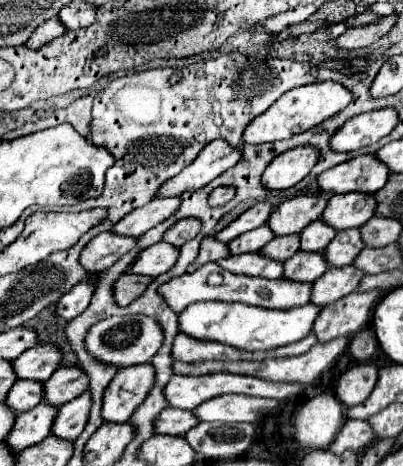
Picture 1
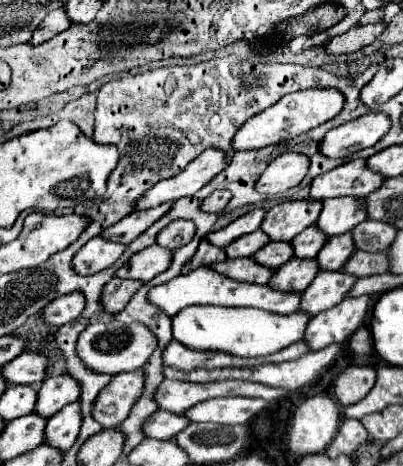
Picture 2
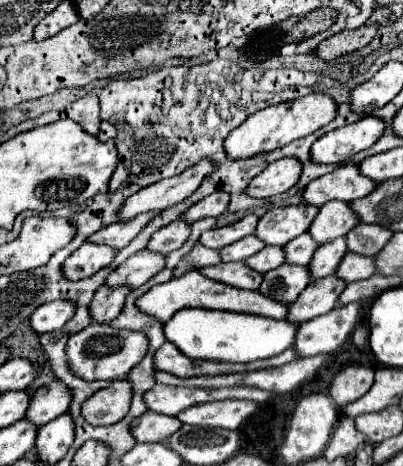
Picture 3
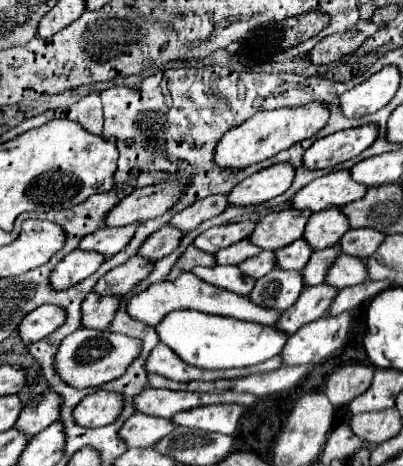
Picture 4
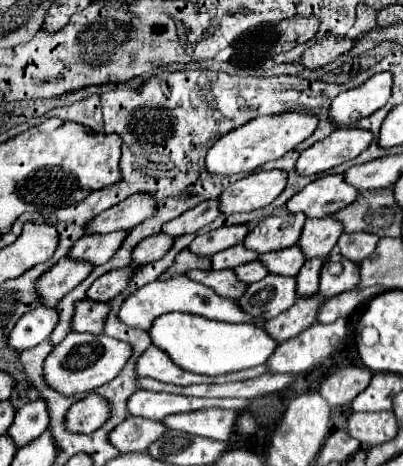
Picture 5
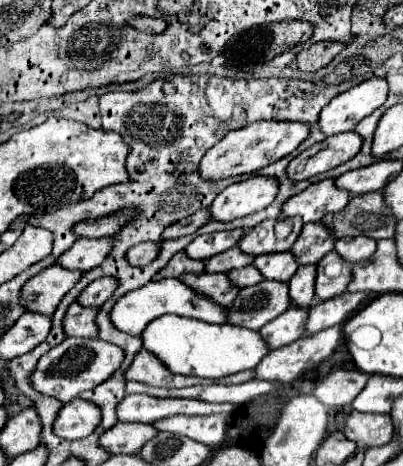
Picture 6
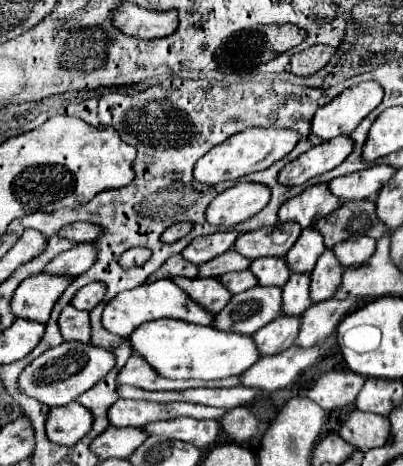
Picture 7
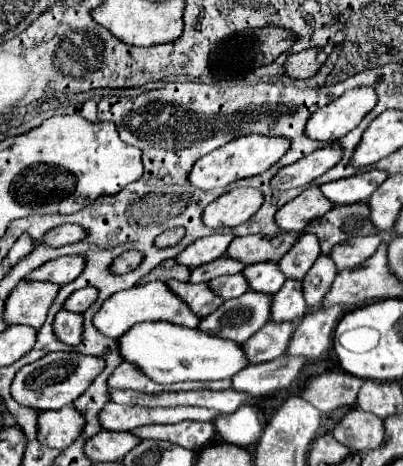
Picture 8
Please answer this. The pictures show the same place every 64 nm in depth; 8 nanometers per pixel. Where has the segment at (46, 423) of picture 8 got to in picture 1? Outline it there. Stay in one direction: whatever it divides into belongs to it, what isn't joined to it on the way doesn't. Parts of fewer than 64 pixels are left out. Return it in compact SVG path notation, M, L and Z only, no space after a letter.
M150 364L118 370L108 388L104 390L102 420L114 424L128 422L132 412L148 396L152 384L154 384L154 368Z

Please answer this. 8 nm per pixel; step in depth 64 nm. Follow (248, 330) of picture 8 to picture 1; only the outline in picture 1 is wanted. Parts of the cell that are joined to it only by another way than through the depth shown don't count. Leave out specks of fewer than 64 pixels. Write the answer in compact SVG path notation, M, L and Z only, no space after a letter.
M296 252L288 264L284 264L284 280L300 282L300 284L312 284L318 276L322 276L328 270L328 264L320 252Z

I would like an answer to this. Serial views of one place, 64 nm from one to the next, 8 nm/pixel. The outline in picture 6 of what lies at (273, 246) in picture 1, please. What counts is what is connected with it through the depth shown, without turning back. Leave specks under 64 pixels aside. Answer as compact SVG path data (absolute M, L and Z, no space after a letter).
M250 264L250 266L244 266L240 270L232 270L226 274L228 280L232 280L232 284L236 284L238 288L248 288L248 286L254 286L254 284L260 284L262 282L262 274Z

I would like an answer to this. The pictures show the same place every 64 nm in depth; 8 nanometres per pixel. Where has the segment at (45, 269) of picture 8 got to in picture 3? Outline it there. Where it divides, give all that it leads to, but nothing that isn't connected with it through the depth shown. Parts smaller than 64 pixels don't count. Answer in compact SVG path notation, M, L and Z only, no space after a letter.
M148 212L148 214L140 214L128 222L116 222L116 224L110 224L98 232L94 232L92 236L88 236L88 244L108 244L110 248L118 248L122 250L126 244L130 244L136 234L154 218L156 214L154 212Z

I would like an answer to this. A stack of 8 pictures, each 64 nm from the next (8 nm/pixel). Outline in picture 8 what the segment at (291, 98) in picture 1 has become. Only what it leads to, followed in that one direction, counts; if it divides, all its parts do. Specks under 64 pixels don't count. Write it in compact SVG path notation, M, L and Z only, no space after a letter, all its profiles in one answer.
M240 136L240 140L232 140L230 144L202 156L196 160L196 164L190 170L190 184L200 188L200 190L216 190L216 188L226 188L236 180L250 178L256 174L266 172L272 164L276 164L284 152L290 148L290 142L286 138L268 138L268 136Z

